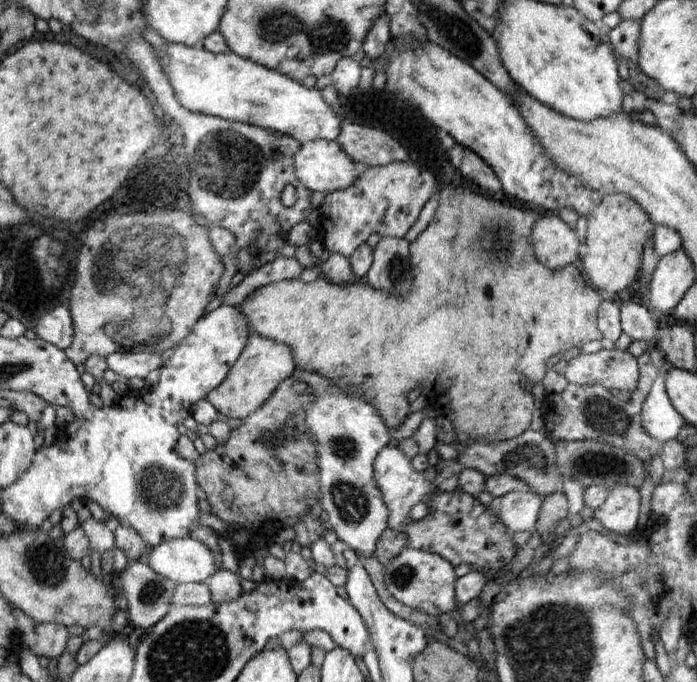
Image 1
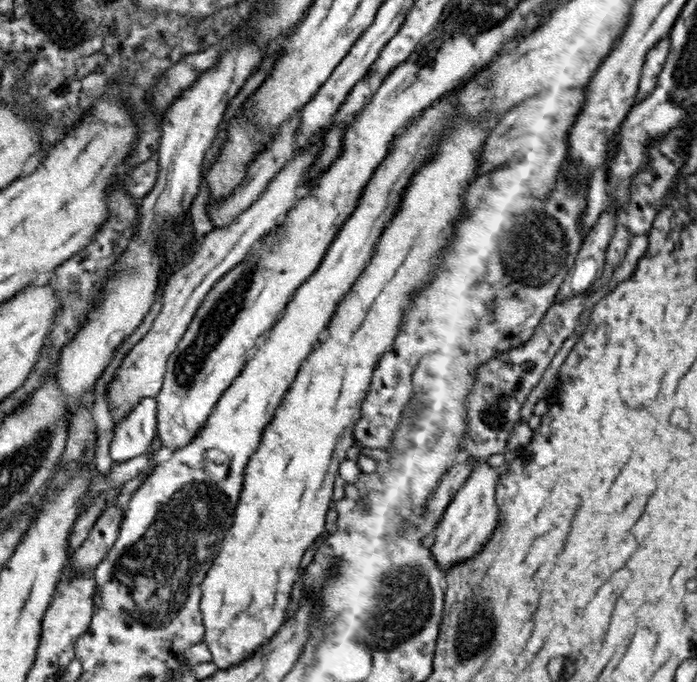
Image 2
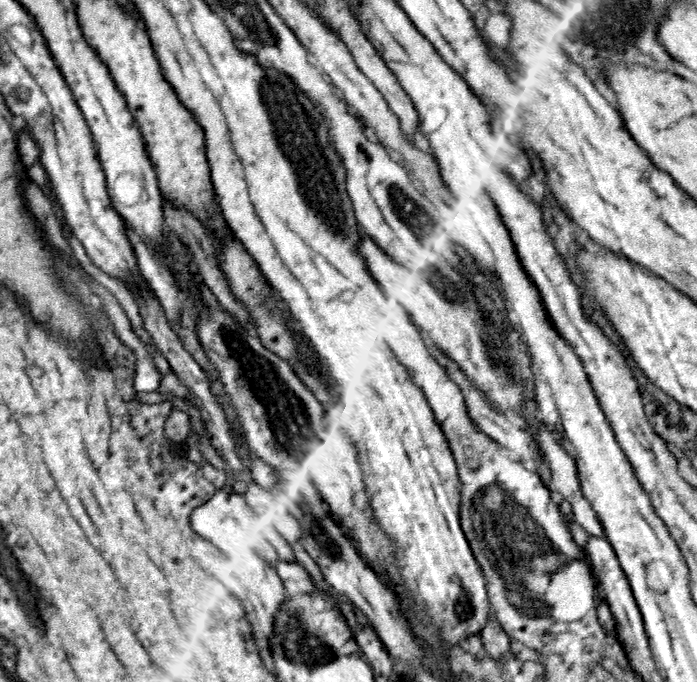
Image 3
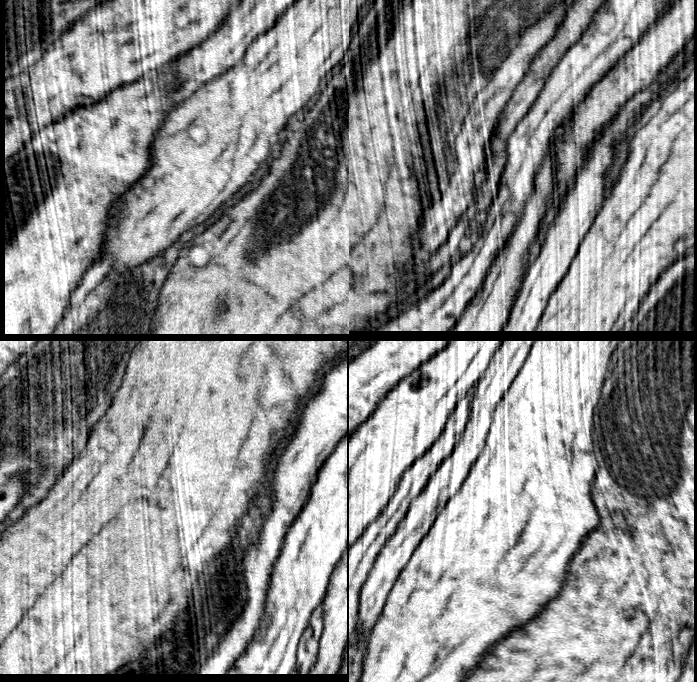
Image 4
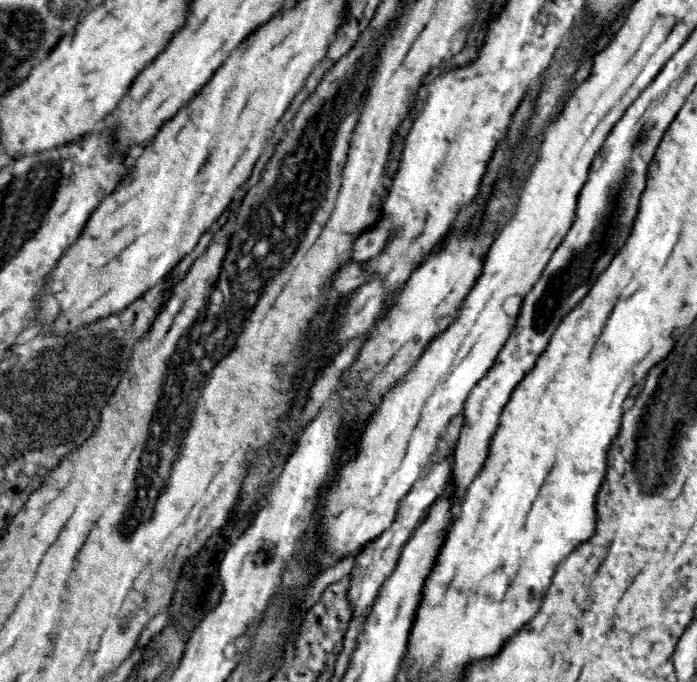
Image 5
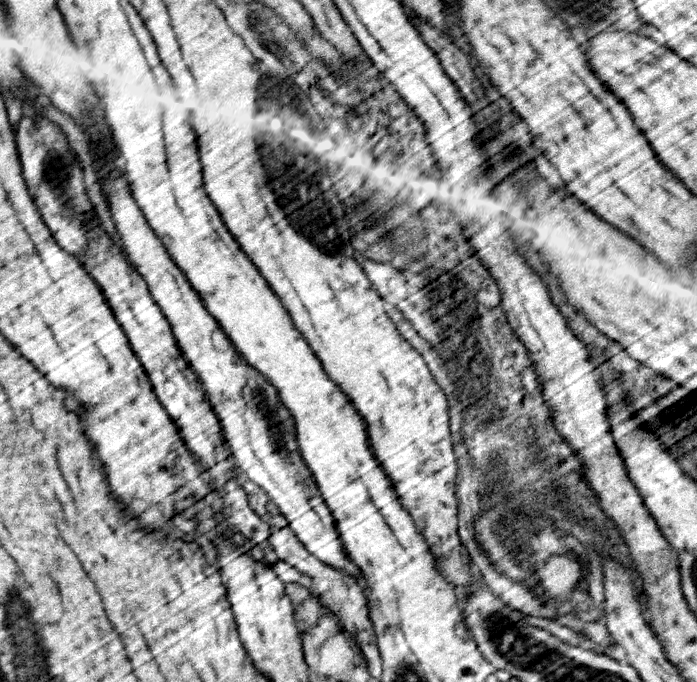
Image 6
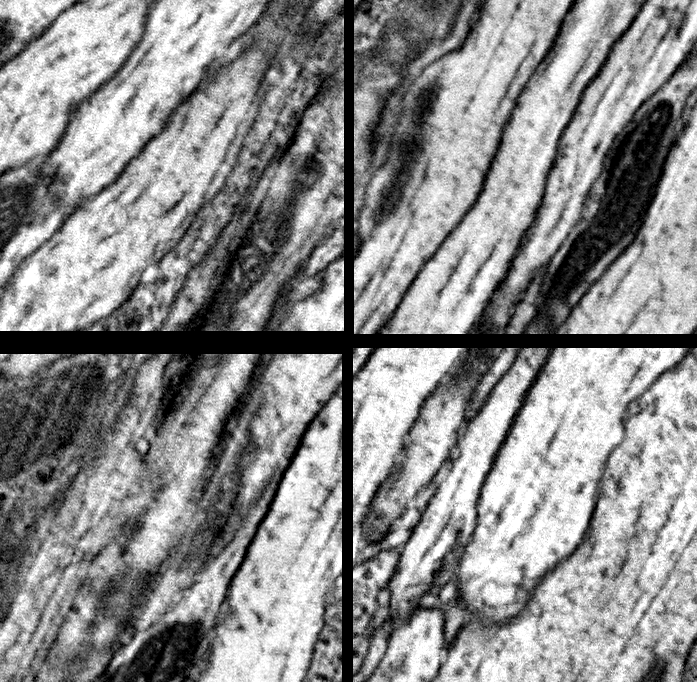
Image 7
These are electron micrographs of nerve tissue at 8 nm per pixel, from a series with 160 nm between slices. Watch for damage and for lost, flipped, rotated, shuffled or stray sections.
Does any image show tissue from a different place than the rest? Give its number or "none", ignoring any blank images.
1

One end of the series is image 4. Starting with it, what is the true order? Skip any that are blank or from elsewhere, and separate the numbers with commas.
4, 5, 7, 6, 3, 2

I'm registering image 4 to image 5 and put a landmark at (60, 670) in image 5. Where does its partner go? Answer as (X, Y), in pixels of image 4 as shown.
(53, 658)

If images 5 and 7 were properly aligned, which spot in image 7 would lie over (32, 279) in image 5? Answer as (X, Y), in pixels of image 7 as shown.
(27, 268)

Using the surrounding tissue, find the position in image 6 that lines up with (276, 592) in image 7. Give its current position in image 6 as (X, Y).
(403, 576)

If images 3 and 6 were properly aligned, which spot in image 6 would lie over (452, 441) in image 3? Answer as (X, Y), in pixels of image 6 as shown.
(448, 428)

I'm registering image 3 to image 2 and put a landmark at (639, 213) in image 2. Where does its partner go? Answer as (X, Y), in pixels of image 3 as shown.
(67, 212)

